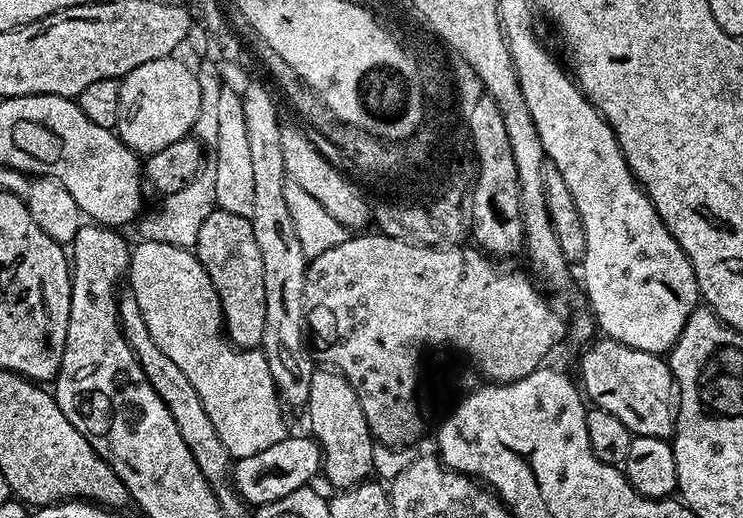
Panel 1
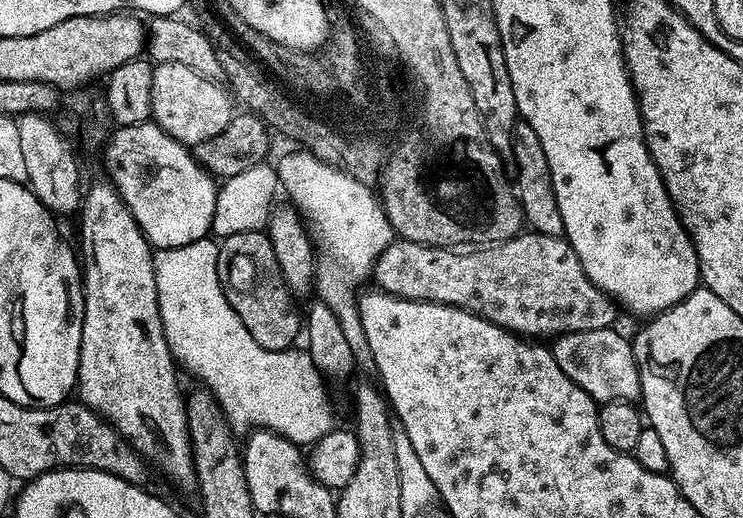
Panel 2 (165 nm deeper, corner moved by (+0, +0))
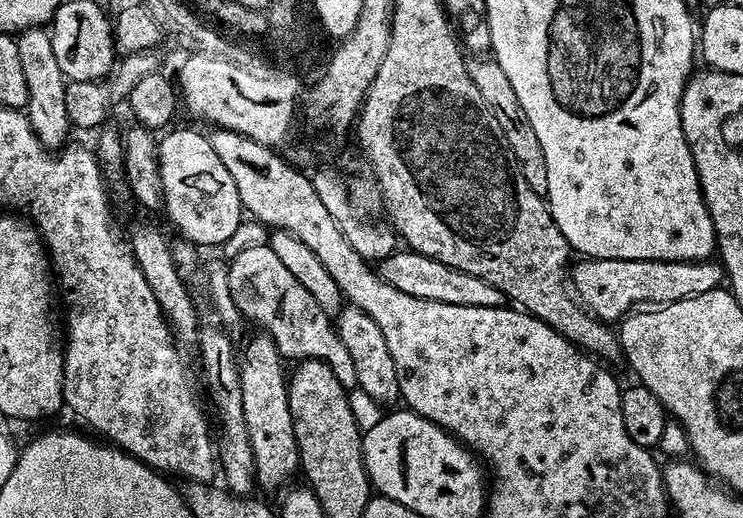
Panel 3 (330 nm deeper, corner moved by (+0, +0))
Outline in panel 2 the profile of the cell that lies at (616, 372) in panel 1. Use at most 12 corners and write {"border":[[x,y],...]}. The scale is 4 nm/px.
{"border":[[611,327],[555,337],[552,357],[600,404],[640,400],[632,340]]}

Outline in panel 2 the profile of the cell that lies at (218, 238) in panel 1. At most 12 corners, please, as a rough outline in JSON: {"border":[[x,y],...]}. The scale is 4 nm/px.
{"border":[[267,231],[219,241],[230,306],[266,350],[297,343],[302,316]]}

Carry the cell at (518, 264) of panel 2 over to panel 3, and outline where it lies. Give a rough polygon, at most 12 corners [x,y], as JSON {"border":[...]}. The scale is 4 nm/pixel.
{"border":[[584,258],[570,287],[619,322],[721,287],[724,265]]}

